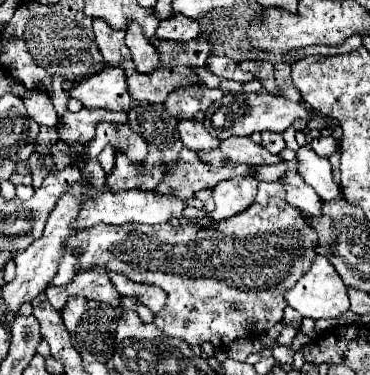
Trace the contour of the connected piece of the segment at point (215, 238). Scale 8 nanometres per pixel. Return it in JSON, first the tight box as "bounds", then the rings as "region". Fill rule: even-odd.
{"bounds":[51,183,315,349],"region":[[[259,183],[259,197],[255,199],[255,203],[243,211],[243,231],[239,231],[239,227],[229,233],[229,235],[221,235],[221,223],[213,223],[213,225],[171,225],[171,223],[161,223],[161,225],[137,225],[137,223],[127,223],[123,227],[111,227],[111,225],[105,225],[105,223],[99,223],[99,227],[91,227],[91,231],[77,231],[75,235],[67,237],[63,241],[65,245],[65,253],[61,263],[59,263],[59,271],[57,275],[51,279],[51,285],[67,285],[73,281],[75,273],[83,267],[83,269],[89,269],[89,267],[105,267],[107,271],[115,271],[115,273],[123,273],[125,277],[129,277],[131,281],[135,283],[149,283],[149,285],[157,285],[161,287],[165,293],[167,293],[167,303],[165,307],[160,310],[154,318],[153,323],[165,333],[165,335],[171,335],[171,337],[179,337],[183,341],[187,341],[189,345],[201,345],[205,341],[211,341],[211,345],[215,349],[227,349],[229,343],[237,341],[237,339],[253,339],[253,337],[259,337],[261,333],[265,333],[267,329],[271,329],[275,323],[281,321],[283,317],[283,309],[285,309],[285,291],[289,291],[297,281],[299,277],[303,275],[303,271],[307,271],[309,263],[315,259],[315,233],[305,225],[305,221],[299,217],[299,211],[297,207],[291,207],[287,201],[285,201],[285,195],[283,195],[283,187],[279,187],[279,183]]]}

